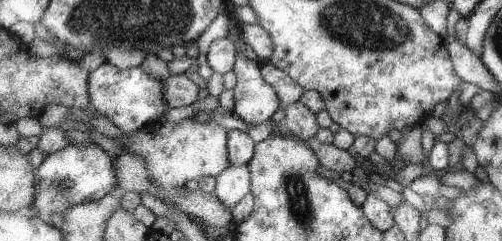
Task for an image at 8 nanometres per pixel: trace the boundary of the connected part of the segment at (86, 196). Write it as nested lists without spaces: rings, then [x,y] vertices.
[[[71,143],[59,152],[48,154],[38,167],[35,202],[32,209],[36,215],[48,220],[52,215],[64,215],[74,206],[101,200],[118,188],[114,157],[110,157],[102,147],[91,143],[80,145]]]

